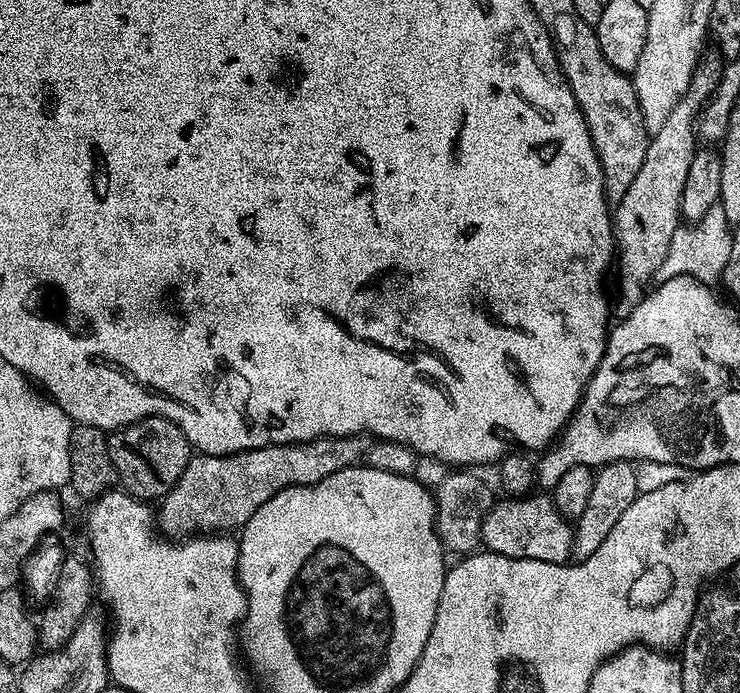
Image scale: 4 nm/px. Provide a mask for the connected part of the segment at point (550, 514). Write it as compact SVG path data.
M529 494L523 498L504 498L504 501L493 503L491 510L484 515L480 538L483 547L489 552L497 552L511 560L541 560L555 564L567 564L572 560L572 535L573 525L569 517L556 509L556 503L547 495L536 496Z

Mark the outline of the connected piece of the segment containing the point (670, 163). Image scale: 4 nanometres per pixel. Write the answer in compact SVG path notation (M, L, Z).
M704 58L697 64L694 74L690 78L690 86L686 90L686 94L680 99L678 106L674 106L674 110L670 110L670 118L666 118L662 130L651 133L646 158L642 162L642 166L638 166L638 174L634 174L634 183L615 205L614 240L618 245L618 264L620 260L620 292L624 295L628 306L635 306L644 299L650 285L657 279L662 262L666 262L666 254L670 250L670 242L674 238L677 228L681 227L682 189L686 187L686 173L690 170L690 162L698 151L698 145L696 145L698 121L705 104L711 100L716 92L716 87L720 84L722 64L719 59L716 60Z

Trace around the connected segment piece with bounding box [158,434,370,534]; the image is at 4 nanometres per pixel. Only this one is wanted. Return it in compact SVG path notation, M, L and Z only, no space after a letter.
M367 435L319 436L317 440L307 440L301 444L267 444L265 448L251 448L245 452L232 452L229 456L193 455L192 461L182 470L182 478L163 497L164 509L158 512L158 520L172 532L180 534L228 534L244 524L266 502L274 500L287 488L310 488L312 485L330 478L343 468L359 465L368 455L370 440Z

